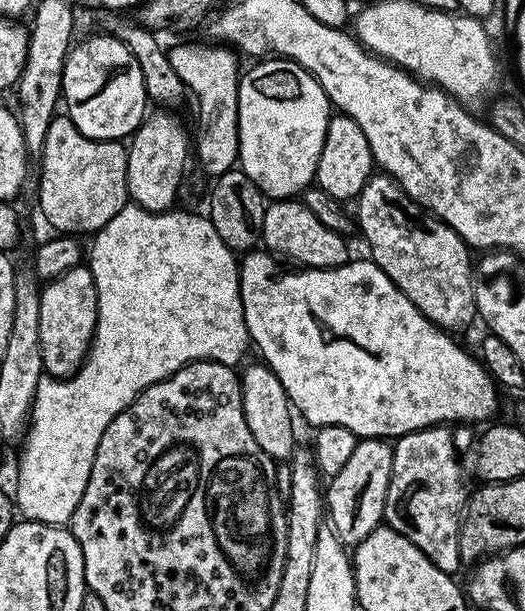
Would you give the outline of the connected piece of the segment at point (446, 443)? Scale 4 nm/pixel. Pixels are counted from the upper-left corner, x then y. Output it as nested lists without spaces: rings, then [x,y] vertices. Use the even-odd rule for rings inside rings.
[[[466,424],[429,426],[406,434],[393,443],[385,525],[412,540],[412,544],[416,544],[436,568],[451,576],[457,575],[458,566],[463,565],[460,532],[471,489],[472,455],[476,450],[476,434],[470,430],[473,429]]]

